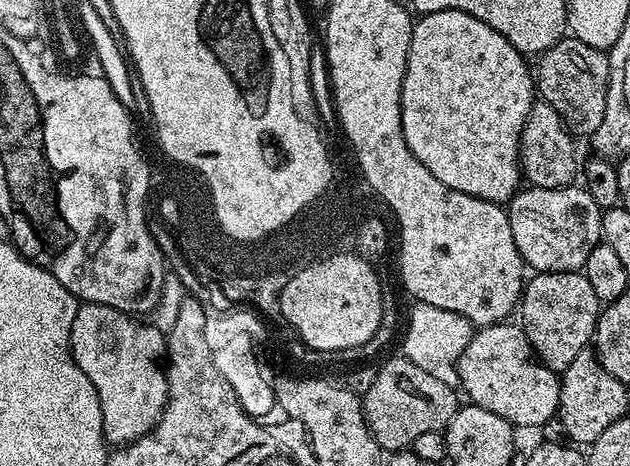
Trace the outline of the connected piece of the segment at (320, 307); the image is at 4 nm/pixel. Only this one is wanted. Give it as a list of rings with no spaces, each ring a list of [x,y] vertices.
[[[356,253],[334,255],[319,268],[305,269],[301,278],[296,278],[281,291],[280,317],[285,317],[286,324],[297,333],[300,341],[326,356],[366,344],[379,328],[382,312],[375,310],[379,278],[367,271],[371,262],[368,259],[358,262],[359,257]]]

